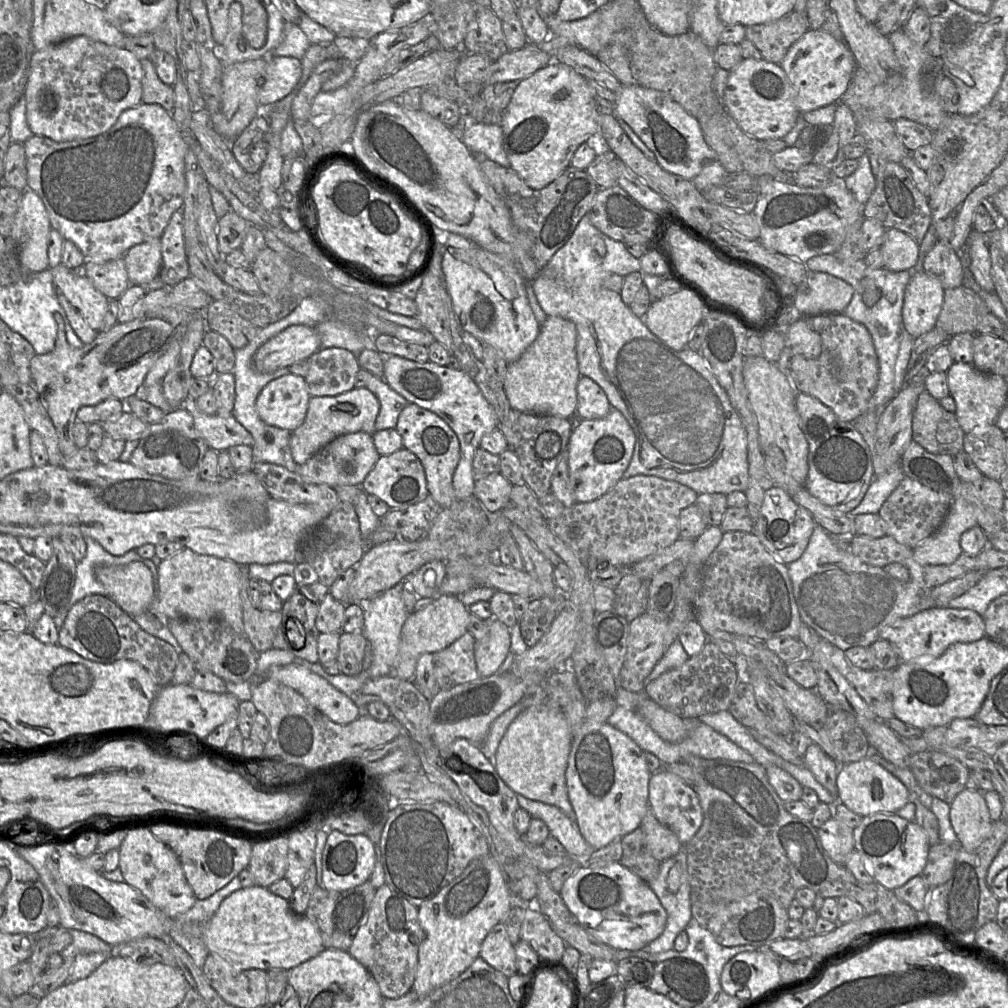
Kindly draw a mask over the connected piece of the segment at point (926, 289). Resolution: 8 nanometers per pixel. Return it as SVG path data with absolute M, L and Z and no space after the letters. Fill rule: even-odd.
M924 270L912 274L904 292L902 326L915 339L935 328L944 291L940 281Z

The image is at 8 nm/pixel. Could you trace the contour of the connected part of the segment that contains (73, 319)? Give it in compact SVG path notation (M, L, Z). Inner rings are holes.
M60 264L52 269L57 299L63 308L67 320L83 344L91 343L99 334L109 299L95 288L92 282L82 273Z

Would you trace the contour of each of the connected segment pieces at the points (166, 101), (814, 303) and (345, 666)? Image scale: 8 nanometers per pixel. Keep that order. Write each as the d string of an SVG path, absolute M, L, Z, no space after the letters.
M150 58L143 59L140 62L142 68L141 102L145 104L158 104L170 114L174 105L173 87L160 80Z
M808 272L798 285L793 306L803 316L842 313L854 288L846 281L824 272Z
M340 633L336 661L341 674L354 676L363 671L363 660L368 646L369 642L362 634Z

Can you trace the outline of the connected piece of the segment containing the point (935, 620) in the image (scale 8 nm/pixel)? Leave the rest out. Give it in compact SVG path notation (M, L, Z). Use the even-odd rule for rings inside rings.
M932 607L885 627L880 639L891 642L903 662L926 663L940 657L955 643L971 643L986 636L983 616L971 609Z

